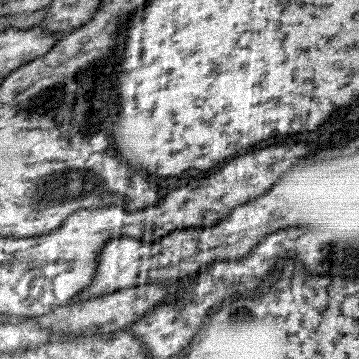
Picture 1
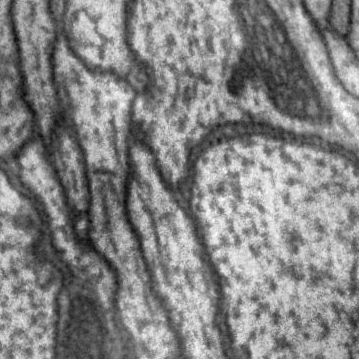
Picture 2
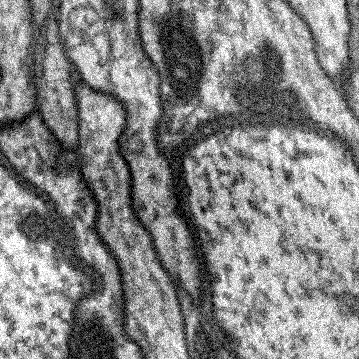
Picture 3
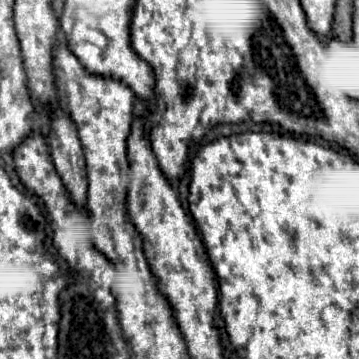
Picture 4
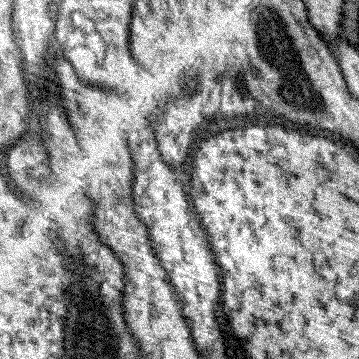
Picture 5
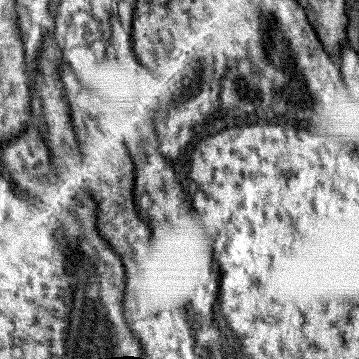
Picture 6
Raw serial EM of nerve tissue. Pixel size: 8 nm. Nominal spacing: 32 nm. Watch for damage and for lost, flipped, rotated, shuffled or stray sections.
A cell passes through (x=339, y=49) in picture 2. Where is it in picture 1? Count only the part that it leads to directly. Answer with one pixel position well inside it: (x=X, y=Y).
(x=75, y=2)

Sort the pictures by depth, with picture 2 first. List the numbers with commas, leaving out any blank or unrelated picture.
2, 4, 5, 6, 1, 3

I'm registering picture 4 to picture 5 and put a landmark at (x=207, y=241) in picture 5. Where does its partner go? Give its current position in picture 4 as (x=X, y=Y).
(x=202, y=246)

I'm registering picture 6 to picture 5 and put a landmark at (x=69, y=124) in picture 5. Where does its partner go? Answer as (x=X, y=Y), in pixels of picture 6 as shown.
(x=69, y=124)

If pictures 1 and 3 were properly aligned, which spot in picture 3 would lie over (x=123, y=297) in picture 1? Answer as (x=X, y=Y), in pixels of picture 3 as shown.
(x=68, y=112)

